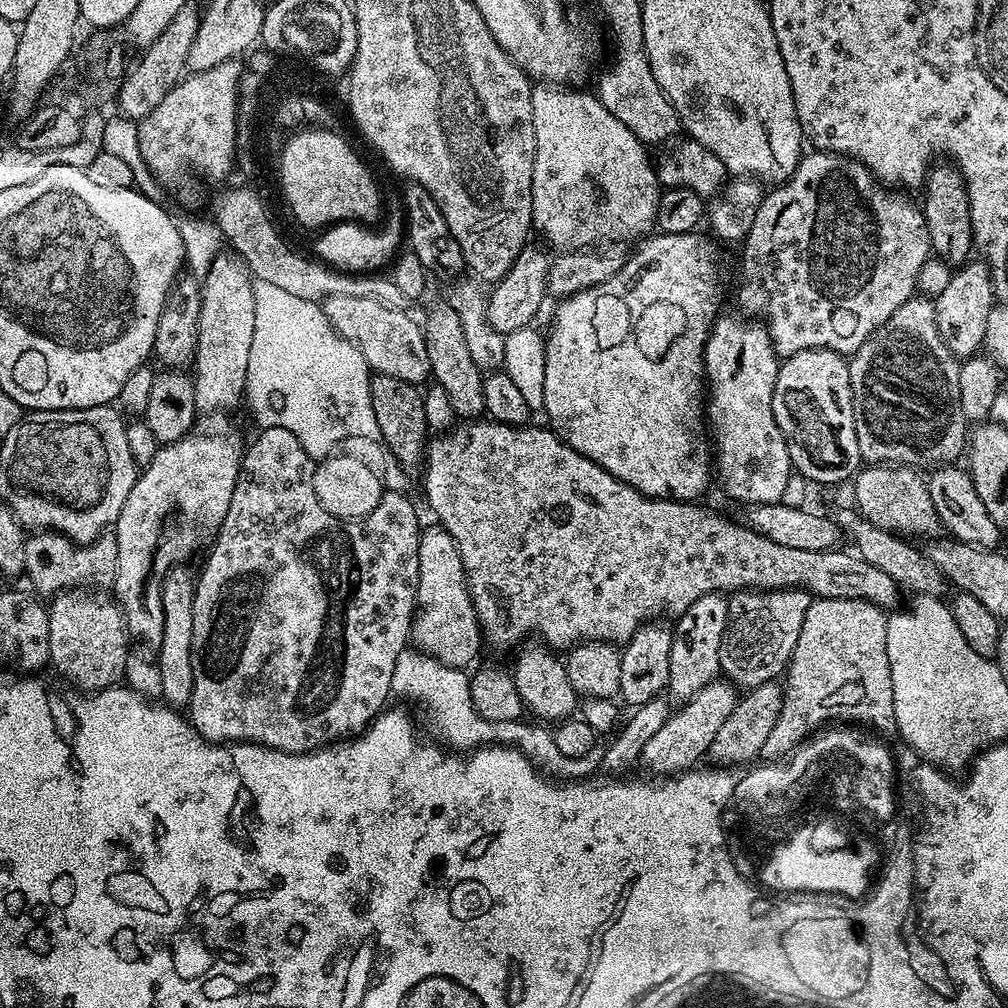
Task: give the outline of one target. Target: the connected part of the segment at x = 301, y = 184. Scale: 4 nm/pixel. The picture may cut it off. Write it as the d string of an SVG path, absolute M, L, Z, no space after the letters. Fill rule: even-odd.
M308 126L305 132L296 132L284 144L280 152L280 184L284 187L284 200L296 220L304 228L324 230L343 221L372 222L382 212L381 190L377 181L372 180L360 156L336 132L327 127Z

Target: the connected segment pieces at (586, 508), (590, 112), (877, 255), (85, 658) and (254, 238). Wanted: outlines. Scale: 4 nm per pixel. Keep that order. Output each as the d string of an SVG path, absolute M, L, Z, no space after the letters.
M477 418L460 422L448 432L433 435L426 445L424 453L424 496L430 507L436 511L439 527L445 528L458 546L468 593L474 606L474 614L480 623L480 634L485 645L492 648L515 649L525 638L535 634L543 643L553 650L571 650L585 640L605 640L608 644L623 646L628 639L640 629L641 624L655 621L663 612L673 612L679 618L688 609L690 602L698 602L706 594L731 594L741 590L771 590L773 588L799 588L813 597L822 600L865 600L885 610L891 609L896 600L898 585L890 574L870 566L861 556L851 551L794 550L794 546L778 546L762 534L743 523L735 524L708 508L699 508L699 503L673 500L671 498L653 498L643 496L636 488L623 484L614 478L602 466L590 458L578 454L571 446L565 444L551 427L532 428L500 424L491 418Z
M536 86L532 89L532 125L534 126L534 142L536 153L534 154L534 174L532 175L532 226L538 233L541 232L556 250L587 250L593 246L603 245L605 242L629 242L628 240L639 241L647 237L653 231L656 222L656 211L662 185L656 176L653 157L648 157L649 149L644 145L633 132L606 106L602 106L600 97L591 91L584 90L561 90L556 86Z
M812 150L801 155L798 166L789 180L783 184L773 187L764 197L760 204L760 209L754 214L750 230L747 232L742 242L742 268L740 270L740 288L738 290L739 311L752 318L761 318L765 327L771 334L772 344L775 346L777 355L787 358L793 354L810 348L812 340L816 340L816 348L830 348L834 352L841 354L851 354L857 352L871 338L878 326L911 300L917 291L917 280L919 272L923 270L923 264L930 258L932 243L930 234L926 230L923 211L911 200L911 195L900 190L893 190L885 186L876 179L862 162L853 160L851 156L845 156L839 152L829 152L827 150Z
M65 590L53 597L47 605L48 621L50 622L50 654L48 659L51 667L56 667L66 679L72 684L77 684L77 689L83 690L85 693L99 692L101 688L110 688L119 685L124 679L124 671L126 670L126 658L130 651L130 637L124 627L124 613L121 612L119 603L111 595L105 594L100 590Z
M246 188L226 191L218 202L214 220L229 247L233 247L231 249L240 256L259 283L281 287L291 295L316 303L329 296L374 297L392 308L404 308L407 303L402 290L387 277L380 278L378 274L352 275L324 265L321 261L310 261L294 252L278 234L261 198Z

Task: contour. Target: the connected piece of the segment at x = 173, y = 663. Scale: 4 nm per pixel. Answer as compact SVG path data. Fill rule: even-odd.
M169 574L164 578L164 633L158 645L158 663L162 674L162 697L177 710L187 709L194 686L194 666L192 665L192 635L194 634L194 614L192 613L192 593L194 580L190 575Z

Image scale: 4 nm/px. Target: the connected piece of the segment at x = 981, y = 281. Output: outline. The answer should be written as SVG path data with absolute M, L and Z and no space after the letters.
M983 262L965 263L952 272L946 288L934 296L936 305L936 325L946 346L958 358L971 358L984 347L986 318L994 303L992 279L988 265Z

